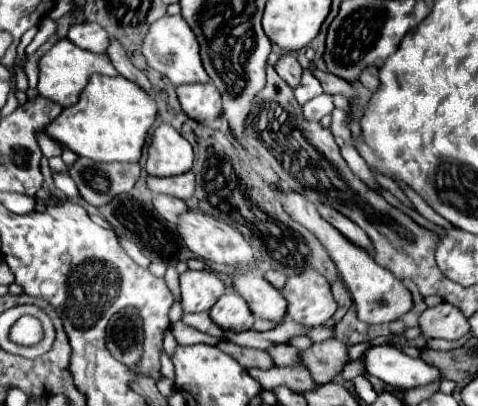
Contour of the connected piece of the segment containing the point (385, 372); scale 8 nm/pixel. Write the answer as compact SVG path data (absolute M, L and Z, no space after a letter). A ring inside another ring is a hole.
M382 344L374 346L366 356L366 372L380 378L392 388L416 388L428 386L432 382L442 380L440 368L424 362L422 358L410 358L408 354L400 352L396 346Z

